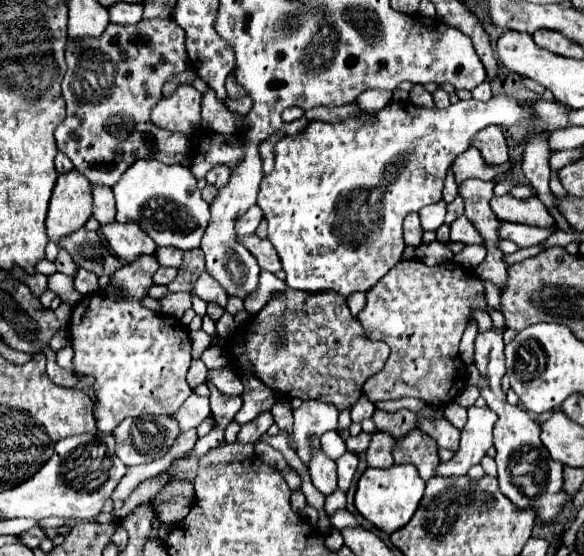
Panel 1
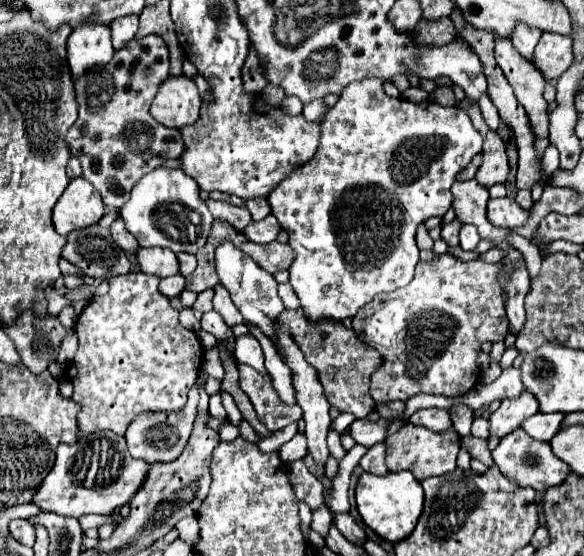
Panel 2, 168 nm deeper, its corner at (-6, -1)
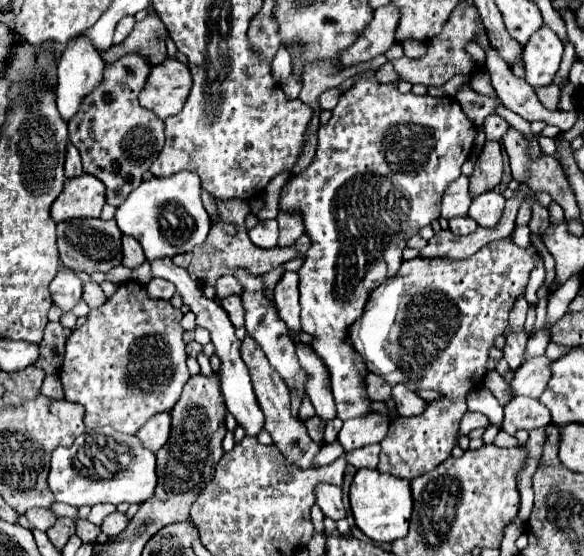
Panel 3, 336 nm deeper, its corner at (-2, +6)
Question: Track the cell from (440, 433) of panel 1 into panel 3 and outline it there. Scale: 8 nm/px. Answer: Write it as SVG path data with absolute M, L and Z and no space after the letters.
M396 385L392 389L392 397L394 397L396 407L398 407L398 413L402 417L420 415L420 413L424 413L424 407L428 407L428 401L424 401L418 393L406 389L404 385Z

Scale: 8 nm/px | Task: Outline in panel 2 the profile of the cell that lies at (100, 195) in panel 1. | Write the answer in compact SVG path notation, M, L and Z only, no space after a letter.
M116 218L110 230L112 230L112 238L118 242L118 246L120 246L122 250L126 250L126 252L130 252L130 254L136 254L136 250L138 250L140 246L138 246L136 238L132 238L132 234L124 228L122 218Z

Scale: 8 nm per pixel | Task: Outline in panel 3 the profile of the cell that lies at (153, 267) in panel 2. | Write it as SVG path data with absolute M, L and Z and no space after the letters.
M156 259L156 263L150 263L152 267L152 275L154 277L162 277L162 279L168 279L176 286L176 290L182 299L184 299L184 305L188 305L192 309L192 313L196 315L196 323L198 327L204 327L210 331L210 337L212 337L212 345L216 347L216 355L220 357L222 365L220 365L220 371L216 373L218 379L220 379L220 393L224 397L224 405L226 409L236 417L238 425L242 425L246 429L246 435L258 435L260 429L264 427L264 413L262 409L258 407L258 401L256 401L256 395L254 395L254 389L252 389L252 383L250 383L250 373L242 361L242 355L240 355L240 339L236 339L234 335L234 325L230 323L226 311L212 299L206 299L198 287L198 283L194 283L188 275L187 269L182 267L176 267L172 263L172 259Z

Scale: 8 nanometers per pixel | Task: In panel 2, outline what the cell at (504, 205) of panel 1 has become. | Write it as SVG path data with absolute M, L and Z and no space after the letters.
M496 198L488 200L488 220L498 228L518 228L528 220L528 212L512 198Z

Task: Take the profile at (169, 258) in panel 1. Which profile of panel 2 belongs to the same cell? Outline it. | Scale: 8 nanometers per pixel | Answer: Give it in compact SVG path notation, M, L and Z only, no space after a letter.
M178 254L178 262L180 262L182 276L190 276L196 268L196 258L192 254Z

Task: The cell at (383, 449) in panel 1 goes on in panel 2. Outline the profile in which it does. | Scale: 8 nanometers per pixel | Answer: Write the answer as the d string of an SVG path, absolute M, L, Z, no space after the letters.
M376 444L376 446L368 448L368 452L360 458L360 468L364 472L376 474L376 476L384 476L384 474L388 474L388 468L384 464L384 456L386 456L386 446L384 444Z

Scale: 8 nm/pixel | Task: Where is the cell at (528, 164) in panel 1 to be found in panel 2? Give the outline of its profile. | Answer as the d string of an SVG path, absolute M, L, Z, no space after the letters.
M494 34L494 44L496 44L494 46L496 62L500 64L504 76L508 78L510 86L514 88L516 98L526 108L534 134L538 138L548 136L548 112L546 112L548 104L542 96L546 82L544 82L542 74L534 68L534 64L528 58L520 56L514 50L510 38Z

